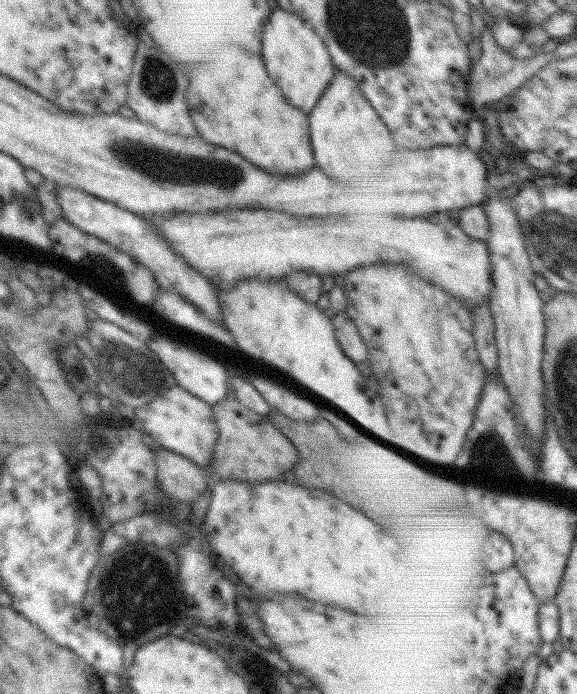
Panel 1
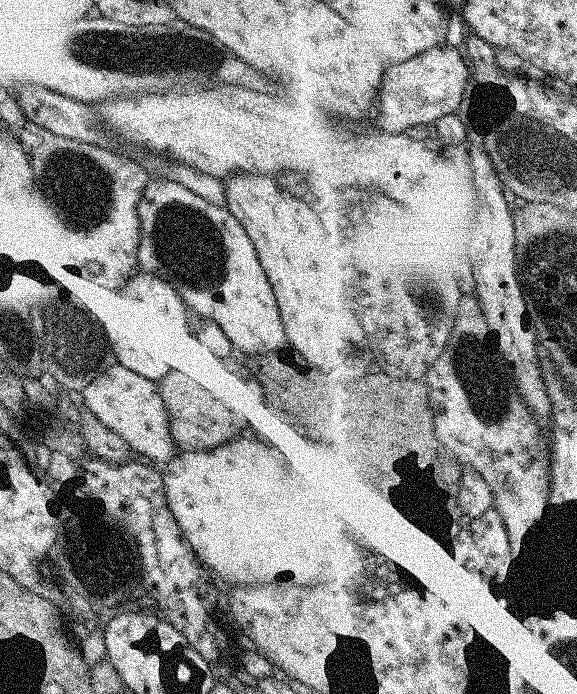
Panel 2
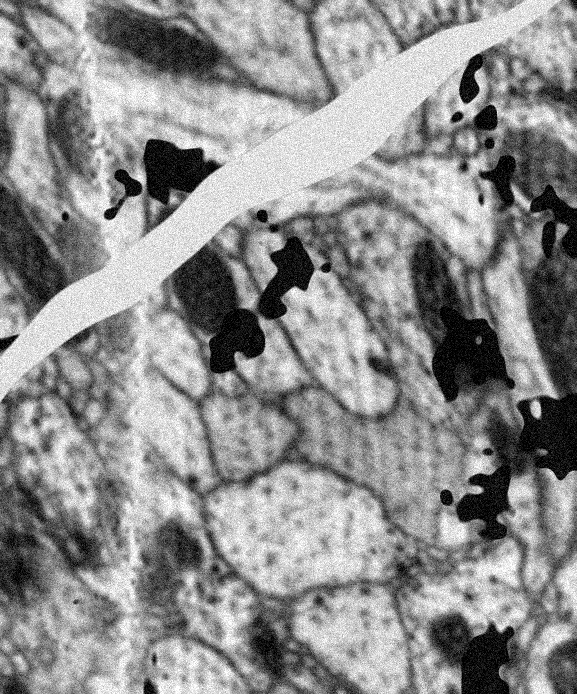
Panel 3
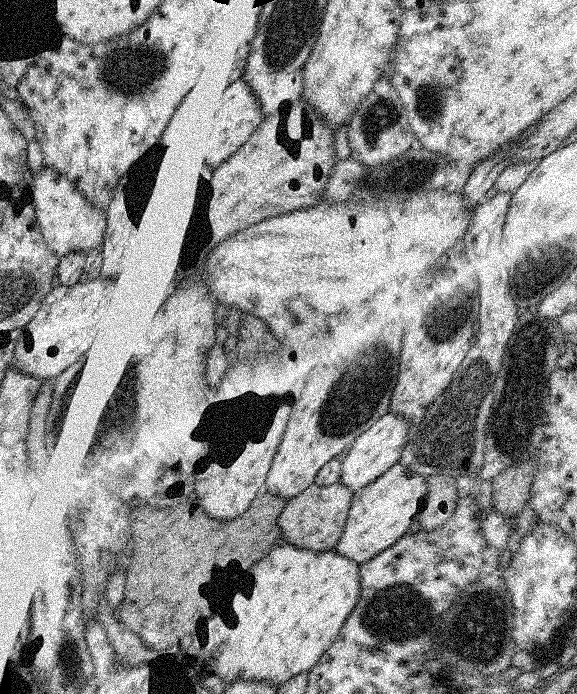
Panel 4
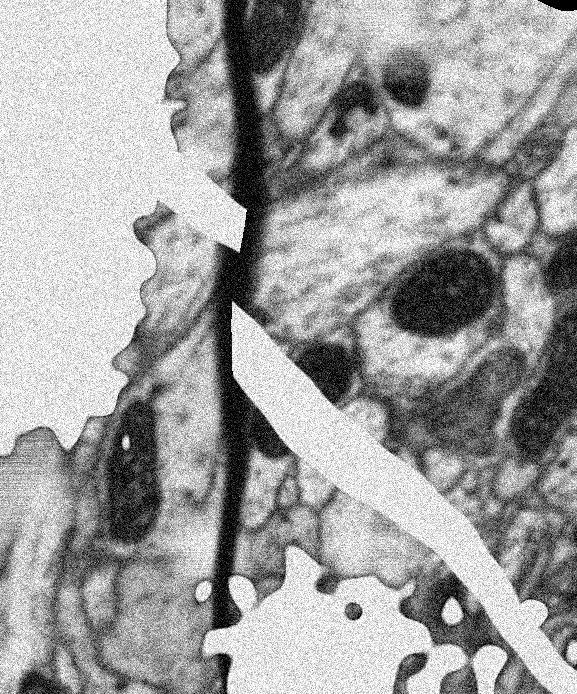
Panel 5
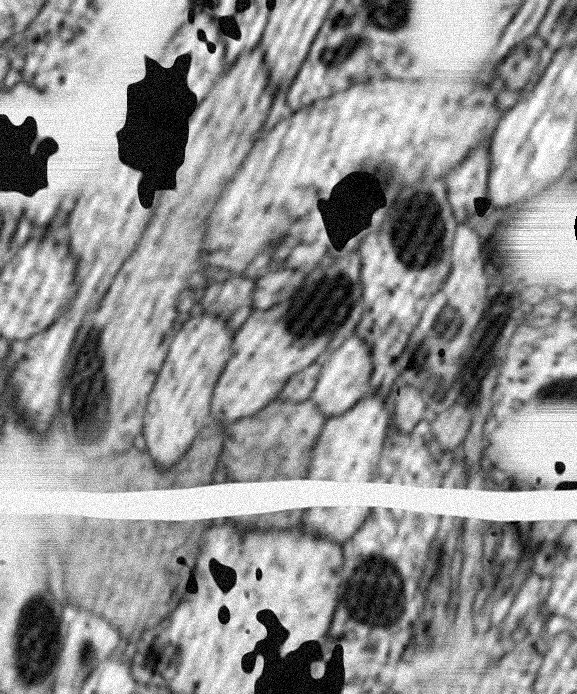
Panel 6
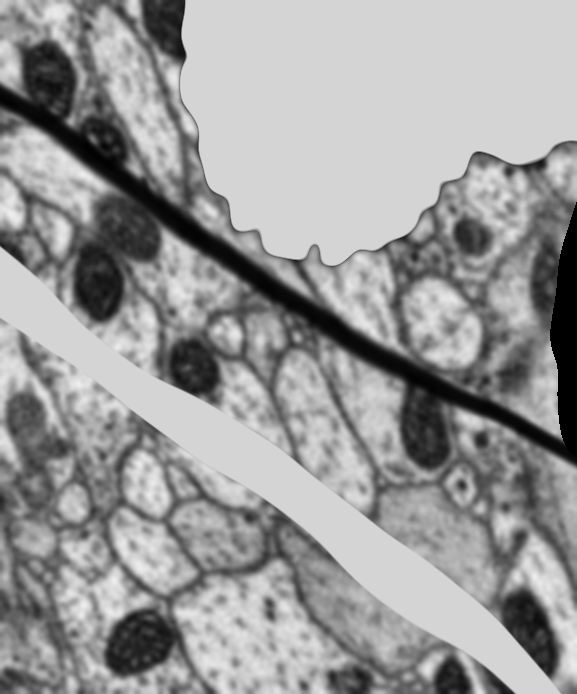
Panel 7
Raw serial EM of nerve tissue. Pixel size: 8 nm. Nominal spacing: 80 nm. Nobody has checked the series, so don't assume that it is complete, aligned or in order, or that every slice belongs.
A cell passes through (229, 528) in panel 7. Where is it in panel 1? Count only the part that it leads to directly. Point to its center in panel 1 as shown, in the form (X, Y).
(250, 447)

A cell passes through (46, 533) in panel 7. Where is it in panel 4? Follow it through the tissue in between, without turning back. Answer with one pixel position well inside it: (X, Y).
(513, 489)

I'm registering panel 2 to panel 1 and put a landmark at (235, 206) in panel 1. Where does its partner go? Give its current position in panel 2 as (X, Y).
(216, 89)

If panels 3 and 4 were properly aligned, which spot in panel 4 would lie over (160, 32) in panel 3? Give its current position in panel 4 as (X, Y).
(373, 171)

